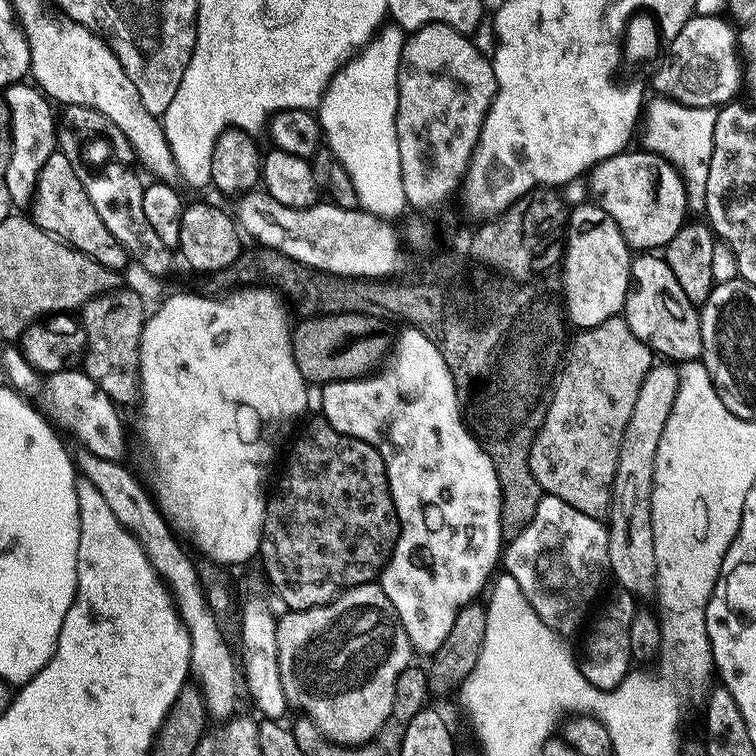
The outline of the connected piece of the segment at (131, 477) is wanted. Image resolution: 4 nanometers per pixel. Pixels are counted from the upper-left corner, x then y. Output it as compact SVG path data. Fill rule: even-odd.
M88 451L80 452L80 460L78 456L78 472L83 479L88 480L94 486L94 490L98 490L98 494L102 494L102 498L106 498L106 506L110 506L114 518L118 518L118 522L122 527L127 528L132 536L142 546L142 550L146 554L146 558L150 562L150 566L164 581L167 589L171 592L174 599L177 612L180 613L180 621L184 624L184 629L188 631L190 636L190 662L192 663L190 672L194 677L195 683L204 694L204 702L209 706L215 704L232 704L236 700L236 672L238 674L238 660L228 649L228 644L224 641L224 632L220 629L220 624L216 621L217 613L208 602L208 593L205 585L200 585L200 576L196 573L196 564L188 557L189 549L176 541L177 533L171 524L165 520L161 514L159 507L149 489L144 488L136 481L136 476L128 468L123 468L123 463L115 460L103 460L96 457L94 453Z

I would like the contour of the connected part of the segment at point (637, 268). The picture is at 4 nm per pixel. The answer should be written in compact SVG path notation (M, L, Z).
M636 254L632 257L632 279L622 309L624 321L657 357L668 362L700 360L702 330L697 305L686 298L674 270L660 254Z

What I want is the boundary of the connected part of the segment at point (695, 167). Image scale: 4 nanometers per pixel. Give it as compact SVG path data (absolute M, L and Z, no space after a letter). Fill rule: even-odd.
M657 96L649 99L644 108L641 145L676 167L684 183L689 209L696 212L703 211L705 206L706 177L713 157L714 124L718 112L717 108L690 107Z

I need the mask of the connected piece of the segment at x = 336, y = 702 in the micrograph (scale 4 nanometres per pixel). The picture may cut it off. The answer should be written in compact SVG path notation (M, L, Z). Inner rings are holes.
M379 583L360 584L357 588L349 588L341 591L340 595L332 600L329 604L319 604L313 608L306 610L298 610L297 612L288 610L281 615L276 621L276 633L278 634L278 674L282 678L282 690L284 691L283 699L289 700L294 707L300 712L305 712L309 716L311 723L320 731L326 739L332 740L336 744L347 746L359 746L367 743L375 738L382 730L383 724L394 716L392 707L394 706L394 698L396 697L396 683L402 674L402 670L406 670L413 663L412 652L414 645L410 642L410 638L406 634L406 630L389 615L392 603L390 598L386 598L386 594L381 590Z

